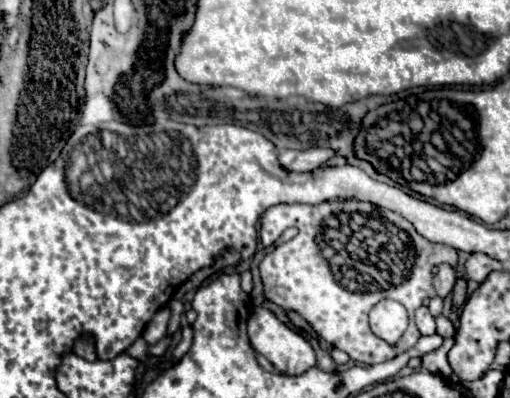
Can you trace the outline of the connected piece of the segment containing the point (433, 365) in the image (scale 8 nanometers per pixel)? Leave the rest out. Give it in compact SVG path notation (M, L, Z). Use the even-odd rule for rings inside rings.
M450 337L450 339L444 339L444 343L436 351L422 355L422 369L436 373L436 375L442 375L442 377L448 377L452 373L452 369L450 369L450 363L446 359L446 353L450 351L452 345L454 345L454 339Z

